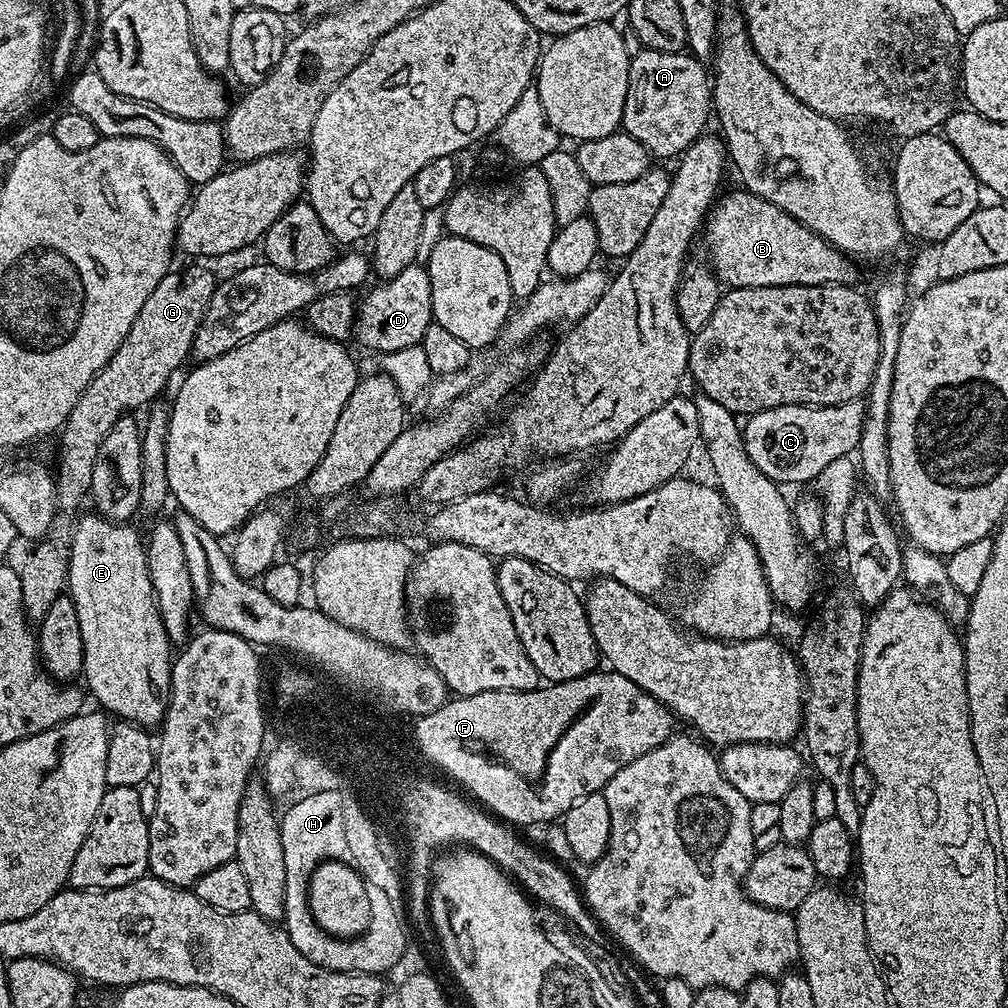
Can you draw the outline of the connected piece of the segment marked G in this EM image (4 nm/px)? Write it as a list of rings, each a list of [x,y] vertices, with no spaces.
[[[208,268],[176,271],[167,272],[162,282],[154,286],[154,294],[150,294],[142,310],[138,310],[138,318],[134,318],[130,334],[122,338],[122,346],[114,350],[110,362],[106,362],[90,386],[82,390],[82,398],[78,398],[74,410],[70,410],[58,433],[60,461],[54,467],[54,479],[56,511],[61,521],[71,521],[89,499],[94,462],[106,434],[110,434],[110,426],[114,426],[118,418],[135,413],[135,408],[143,409],[151,405],[159,397],[156,395],[171,382],[172,375],[183,366],[184,359],[188,360],[192,353],[196,331],[208,312],[208,303],[215,292],[218,276]]]

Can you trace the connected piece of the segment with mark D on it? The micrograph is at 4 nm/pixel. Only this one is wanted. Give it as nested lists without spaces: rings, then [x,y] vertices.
[[[420,262],[411,264],[393,280],[377,285],[377,288],[369,287],[363,293],[364,300],[362,296],[359,301],[354,329],[355,343],[360,343],[362,347],[369,348],[372,352],[380,352],[379,354],[406,350],[406,346],[420,344],[426,330],[434,323],[430,274],[427,267]]]

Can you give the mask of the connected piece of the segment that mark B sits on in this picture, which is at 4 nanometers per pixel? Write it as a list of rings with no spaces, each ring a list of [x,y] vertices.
[[[743,190],[723,196],[715,201],[702,229],[702,240],[704,236],[704,244],[708,247],[707,259],[721,285],[728,288],[753,288],[754,286],[855,285],[857,283],[855,268],[857,265],[853,257],[840,252],[829,240],[822,239],[817,232],[811,232],[802,222],[786,214],[786,210],[774,206],[774,202],[766,202],[766,198]]]

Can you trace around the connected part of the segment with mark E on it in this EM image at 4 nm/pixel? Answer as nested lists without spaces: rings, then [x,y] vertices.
[[[91,514],[92,516],[84,516],[81,515],[79,519],[75,521],[76,529],[72,532],[72,540],[70,536],[70,551],[68,553],[68,582],[66,585],[66,592],[67,595],[71,596],[72,600],[76,604],[76,609],[78,610],[78,626],[82,630],[82,642],[84,643],[84,671],[82,673],[82,680],[85,680],[88,683],[87,691],[90,693],[92,691],[92,696],[94,699],[97,700],[99,707],[103,709],[105,713],[111,714],[113,717],[119,718],[121,721],[124,722],[131,722],[135,725],[139,726],[149,726],[148,724],[153,724],[153,726],[159,725],[161,721],[164,719],[164,712],[168,708],[168,691],[172,689],[172,661],[174,656],[174,648],[173,645],[169,644],[168,642],[168,635],[166,634],[166,630],[162,626],[162,618],[160,617],[160,611],[158,610],[158,606],[156,605],[156,595],[152,592],[152,587],[150,586],[150,574],[148,573],[148,567],[146,566],[146,554],[144,553],[146,544],[145,541],[142,539],[141,533],[140,536],[138,533],[135,532],[134,529],[131,527],[133,526],[131,523],[128,522],[117,522],[114,520],[108,520],[106,517],[99,515],[99,514]]]

